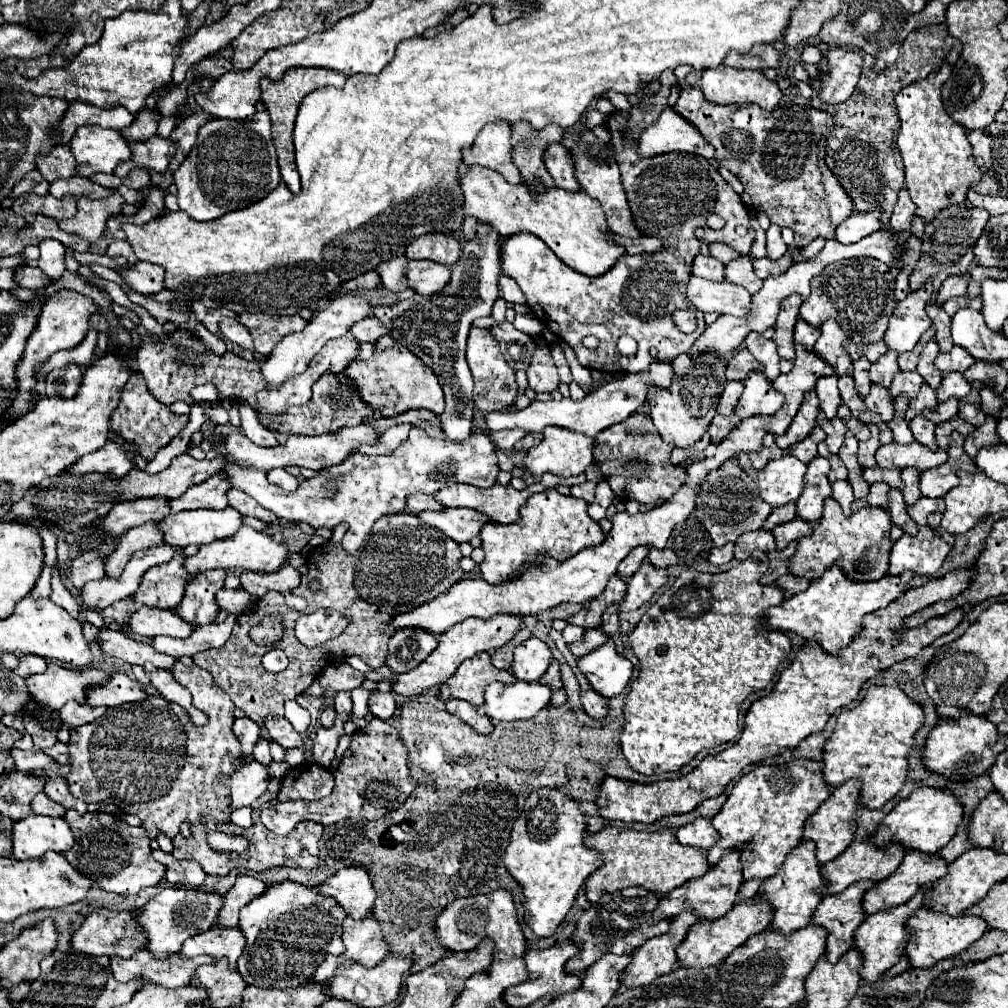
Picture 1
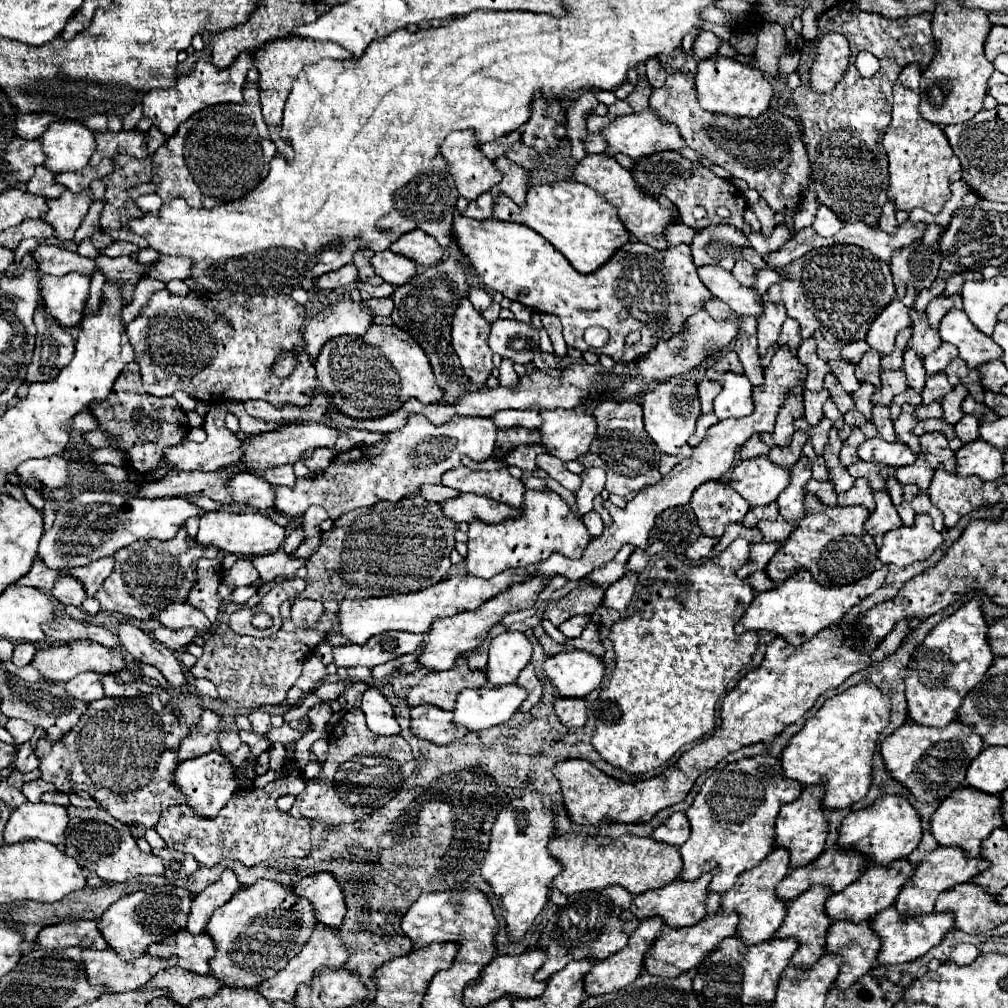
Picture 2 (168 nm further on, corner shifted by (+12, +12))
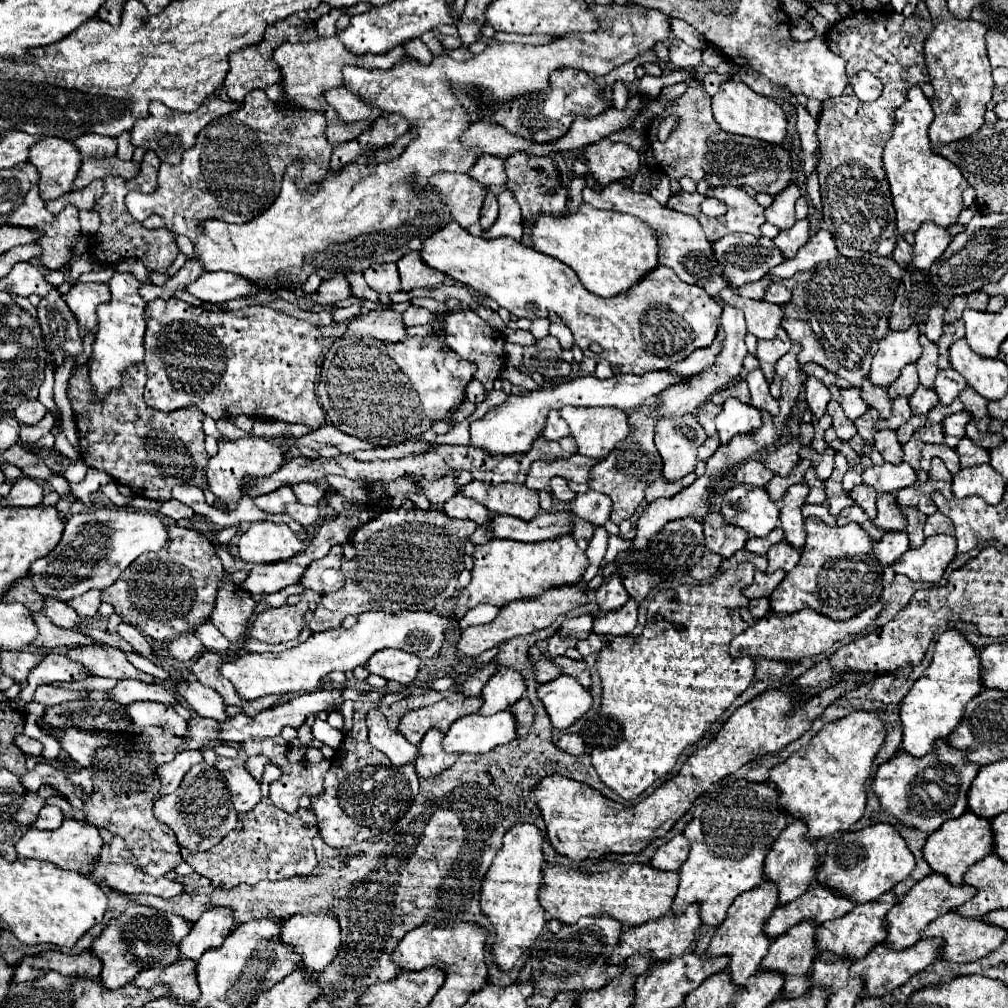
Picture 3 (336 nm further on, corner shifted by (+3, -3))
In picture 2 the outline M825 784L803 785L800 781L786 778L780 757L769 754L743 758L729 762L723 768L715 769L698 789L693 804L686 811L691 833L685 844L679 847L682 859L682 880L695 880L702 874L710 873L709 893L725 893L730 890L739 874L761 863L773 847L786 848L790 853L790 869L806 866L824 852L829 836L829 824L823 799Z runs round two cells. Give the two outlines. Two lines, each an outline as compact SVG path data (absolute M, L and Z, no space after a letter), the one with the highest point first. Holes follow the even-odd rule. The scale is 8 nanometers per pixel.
M769 754L743 758L729 762L723 768L715 769L698 789L693 804L686 811L691 833L685 844L679 847L682 859L682 880L695 880L702 874L710 873L709 893L725 893L730 890L739 874L761 863L773 847L776 847L775 824L779 811L784 804L797 800L803 793L804 785L800 781L786 778L780 757Z
M825 784L804 785L801 796L789 804L784 804L779 811L775 824L776 846L786 848L790 853L790 869L806 866L824 852L829 836L829 824L823 799L826 795Z

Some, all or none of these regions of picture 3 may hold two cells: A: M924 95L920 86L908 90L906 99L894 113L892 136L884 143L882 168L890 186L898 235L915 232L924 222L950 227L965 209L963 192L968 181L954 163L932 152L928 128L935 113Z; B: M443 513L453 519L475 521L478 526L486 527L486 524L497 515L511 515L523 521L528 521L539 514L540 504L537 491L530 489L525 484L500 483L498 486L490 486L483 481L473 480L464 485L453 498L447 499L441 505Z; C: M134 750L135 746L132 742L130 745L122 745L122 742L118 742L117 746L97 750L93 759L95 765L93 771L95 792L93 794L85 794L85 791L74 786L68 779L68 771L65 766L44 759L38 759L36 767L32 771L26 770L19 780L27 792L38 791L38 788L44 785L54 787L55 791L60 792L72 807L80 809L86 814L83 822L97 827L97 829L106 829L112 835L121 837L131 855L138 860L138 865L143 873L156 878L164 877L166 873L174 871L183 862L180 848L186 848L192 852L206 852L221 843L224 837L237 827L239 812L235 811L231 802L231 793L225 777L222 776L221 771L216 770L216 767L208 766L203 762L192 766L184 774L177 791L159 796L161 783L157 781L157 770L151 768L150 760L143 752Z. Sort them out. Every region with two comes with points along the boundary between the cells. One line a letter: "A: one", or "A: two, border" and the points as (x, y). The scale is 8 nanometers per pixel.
A: one
B: two, border (459, 491), (466, 497), (480, 502), (493, 514)
C: two, border (159, 796), (152, 806), (153, 816), (172, 831), (176, 845), (179, 848)

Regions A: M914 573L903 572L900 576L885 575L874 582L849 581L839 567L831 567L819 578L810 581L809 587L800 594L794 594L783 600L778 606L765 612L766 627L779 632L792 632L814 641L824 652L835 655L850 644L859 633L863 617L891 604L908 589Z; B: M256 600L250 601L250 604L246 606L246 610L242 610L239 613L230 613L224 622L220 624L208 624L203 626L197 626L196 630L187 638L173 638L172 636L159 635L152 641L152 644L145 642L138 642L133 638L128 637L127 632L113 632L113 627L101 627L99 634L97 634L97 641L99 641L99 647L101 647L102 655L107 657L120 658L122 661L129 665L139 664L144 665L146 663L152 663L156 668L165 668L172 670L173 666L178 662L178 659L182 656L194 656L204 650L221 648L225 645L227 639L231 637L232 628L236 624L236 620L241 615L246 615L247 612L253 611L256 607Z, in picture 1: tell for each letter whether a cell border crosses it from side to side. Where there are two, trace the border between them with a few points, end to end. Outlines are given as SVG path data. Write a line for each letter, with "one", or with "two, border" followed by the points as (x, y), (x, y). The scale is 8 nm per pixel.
A: one
B: two, border (151, 645), (158, 651), (172, 655), (177, 659)

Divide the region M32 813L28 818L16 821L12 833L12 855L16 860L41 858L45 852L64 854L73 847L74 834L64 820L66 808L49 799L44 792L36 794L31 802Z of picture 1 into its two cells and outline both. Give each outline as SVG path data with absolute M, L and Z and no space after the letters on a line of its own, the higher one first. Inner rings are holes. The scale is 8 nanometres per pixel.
M44 792L36 794L31 802L32 813L52 817L64 817L66 808L49 799Z
M31 813L14 825L12 855L16 860L29 860L41 858L50 851L64 854L73 843L73 831L64 817Z

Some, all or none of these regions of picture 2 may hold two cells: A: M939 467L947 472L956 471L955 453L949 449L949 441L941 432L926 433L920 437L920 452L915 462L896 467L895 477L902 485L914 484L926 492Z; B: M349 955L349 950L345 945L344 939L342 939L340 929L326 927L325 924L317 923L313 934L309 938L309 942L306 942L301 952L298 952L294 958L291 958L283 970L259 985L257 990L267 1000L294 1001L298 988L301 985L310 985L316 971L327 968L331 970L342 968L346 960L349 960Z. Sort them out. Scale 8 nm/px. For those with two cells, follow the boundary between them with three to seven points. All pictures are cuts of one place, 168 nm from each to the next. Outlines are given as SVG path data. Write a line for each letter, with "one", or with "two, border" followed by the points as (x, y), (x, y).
A: one
B: one

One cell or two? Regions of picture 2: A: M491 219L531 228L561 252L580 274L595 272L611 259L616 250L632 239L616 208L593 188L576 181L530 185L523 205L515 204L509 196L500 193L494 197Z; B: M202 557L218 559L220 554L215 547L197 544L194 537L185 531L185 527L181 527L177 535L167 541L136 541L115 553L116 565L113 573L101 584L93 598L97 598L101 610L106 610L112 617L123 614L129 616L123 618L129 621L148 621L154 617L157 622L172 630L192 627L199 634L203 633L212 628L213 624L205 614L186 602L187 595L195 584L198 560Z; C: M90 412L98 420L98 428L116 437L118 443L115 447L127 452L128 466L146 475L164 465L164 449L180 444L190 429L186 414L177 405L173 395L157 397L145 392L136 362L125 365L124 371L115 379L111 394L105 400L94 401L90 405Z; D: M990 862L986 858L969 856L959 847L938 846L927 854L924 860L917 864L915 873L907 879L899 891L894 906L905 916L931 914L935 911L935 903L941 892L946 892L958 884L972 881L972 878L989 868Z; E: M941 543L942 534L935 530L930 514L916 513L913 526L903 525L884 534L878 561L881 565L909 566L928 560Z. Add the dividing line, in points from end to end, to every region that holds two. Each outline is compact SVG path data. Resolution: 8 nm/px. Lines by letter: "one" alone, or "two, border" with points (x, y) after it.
A: one
B: two, border (185, 601), (169, 603), (154, 617)
C: one
D: one
E: one

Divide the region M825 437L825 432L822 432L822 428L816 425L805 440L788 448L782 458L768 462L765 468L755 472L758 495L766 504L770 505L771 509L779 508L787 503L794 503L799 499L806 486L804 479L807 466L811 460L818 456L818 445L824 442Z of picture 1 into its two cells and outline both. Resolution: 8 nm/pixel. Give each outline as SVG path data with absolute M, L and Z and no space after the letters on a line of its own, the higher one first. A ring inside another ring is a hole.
M816 425L805 440L788 448L785 452L808 465L811 460L818 456L818 445L824 442L825 437L825 432L822 432L822 428Z
M786 452L782 458L768 462L765 468L754 474L759 497L771 509L794 503L806 486L807 466Z

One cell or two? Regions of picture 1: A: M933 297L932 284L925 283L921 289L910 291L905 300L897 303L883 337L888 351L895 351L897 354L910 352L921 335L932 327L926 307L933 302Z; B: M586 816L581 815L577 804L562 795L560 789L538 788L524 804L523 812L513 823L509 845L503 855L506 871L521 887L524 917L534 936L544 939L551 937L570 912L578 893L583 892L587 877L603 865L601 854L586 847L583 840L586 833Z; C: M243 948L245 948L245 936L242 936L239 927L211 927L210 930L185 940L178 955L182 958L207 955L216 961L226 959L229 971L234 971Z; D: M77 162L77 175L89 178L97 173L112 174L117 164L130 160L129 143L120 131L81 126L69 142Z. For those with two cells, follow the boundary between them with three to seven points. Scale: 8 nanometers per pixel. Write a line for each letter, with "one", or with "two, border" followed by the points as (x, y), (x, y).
A: one
B: one
C: one
D: one

